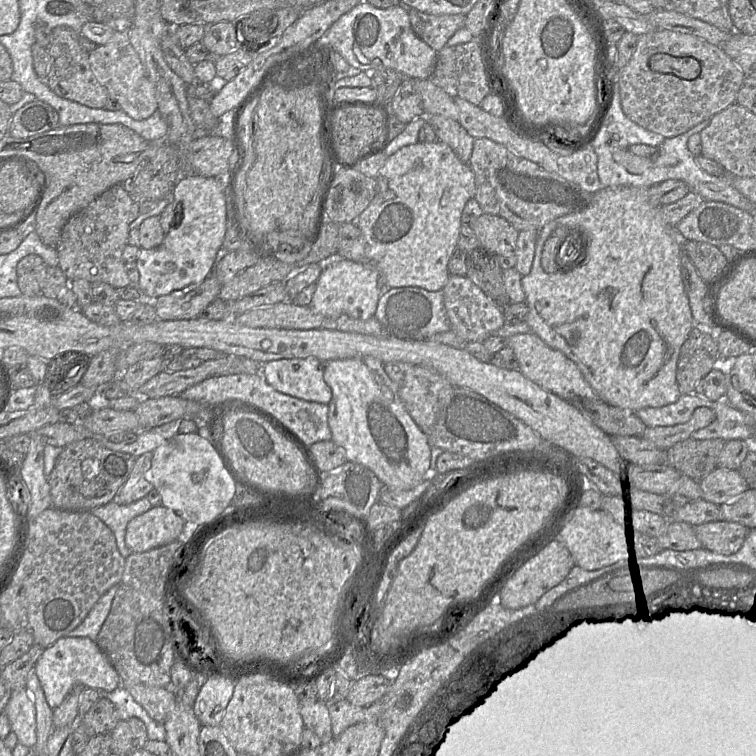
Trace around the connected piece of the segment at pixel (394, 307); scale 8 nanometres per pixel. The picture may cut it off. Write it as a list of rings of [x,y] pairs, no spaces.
[[[419,287],[385,289],[378,302],[375,317],[389,334],[401,340],[429,340],[433,335],[451,330],[444,304],[444,292]]]

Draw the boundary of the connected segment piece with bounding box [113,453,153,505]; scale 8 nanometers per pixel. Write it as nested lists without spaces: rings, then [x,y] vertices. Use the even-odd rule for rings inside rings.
[[[145,453],[136,458],[127,481],[118,491],[113,501],[120,505],[127,505],[147,496],[153,489],[150,482],[152,456],[153,453]]]

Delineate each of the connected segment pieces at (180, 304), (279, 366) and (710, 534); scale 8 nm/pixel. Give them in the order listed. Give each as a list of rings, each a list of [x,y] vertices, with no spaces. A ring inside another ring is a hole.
[[[210,273],[195,287],[174,291],[154,300],[154,307],[159,320],[187,320],[197,318],[212,301],[218,298],[220,283]]]
[[[314,357],[280,359],[264,363],[262,375],[280,393],[328,405],[332,392],[324,380],[325,362]]]
[[[713,521],[695,526],[697,538],[703,548],[717,554],[730,555],[742,546],[749,529],[729,521]]]

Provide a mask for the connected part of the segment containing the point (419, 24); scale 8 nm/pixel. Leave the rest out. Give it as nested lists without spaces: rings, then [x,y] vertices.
[[[414,8],[408,11],[411,28],[415,34],[439,52],[454,33],[465,26],[464,14],[432,15]]]

